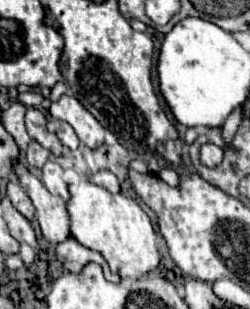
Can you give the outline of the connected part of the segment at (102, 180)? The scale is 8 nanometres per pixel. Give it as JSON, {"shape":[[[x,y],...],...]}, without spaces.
{"shape":[[[98,170],[98,172],[90,174],[88,180],[90,180],[92,184],[98,184],[98,186],[106,188],[106,190],[112,192],[112,194],[120,192],[120,182],[118,182],[118,178],[116,178],[112,172],[108,172],[108,170]]]}

